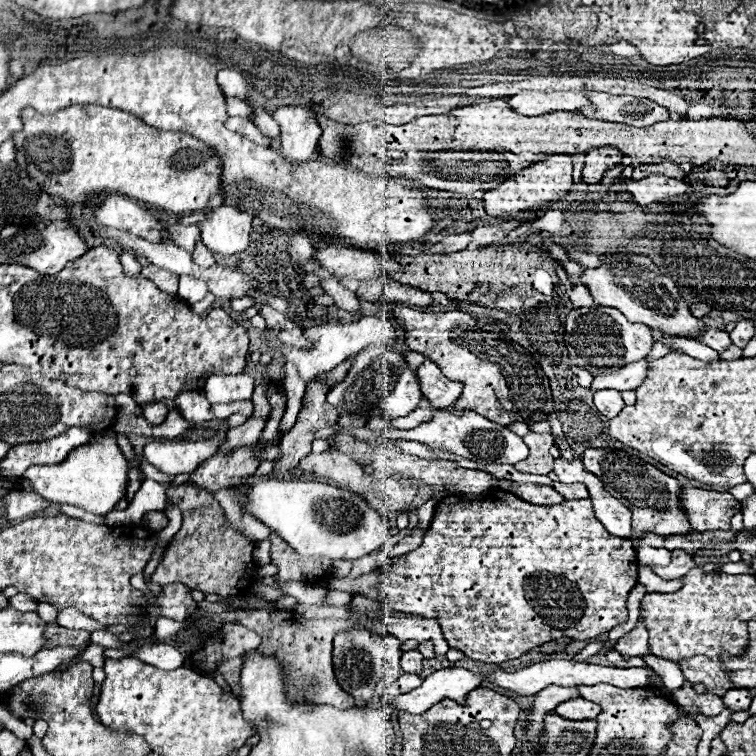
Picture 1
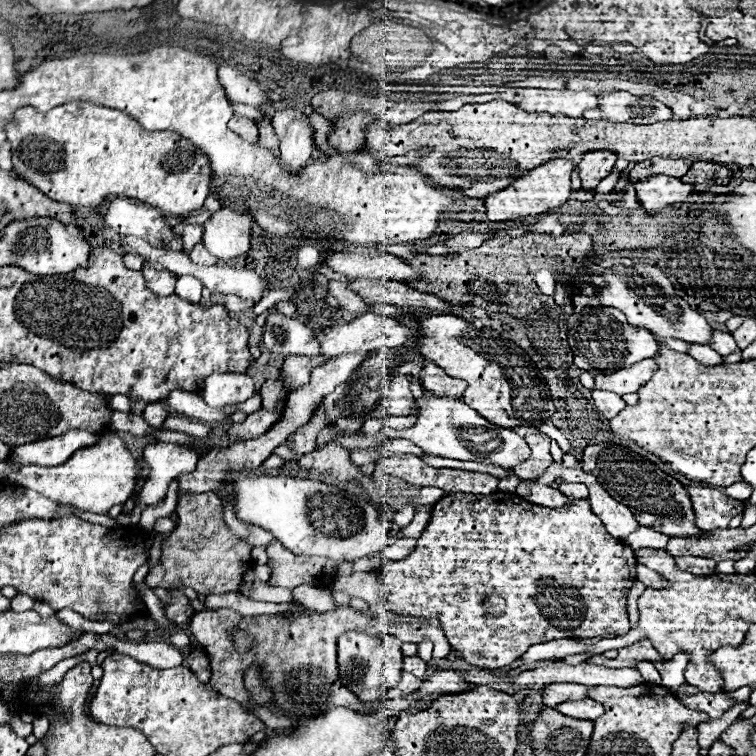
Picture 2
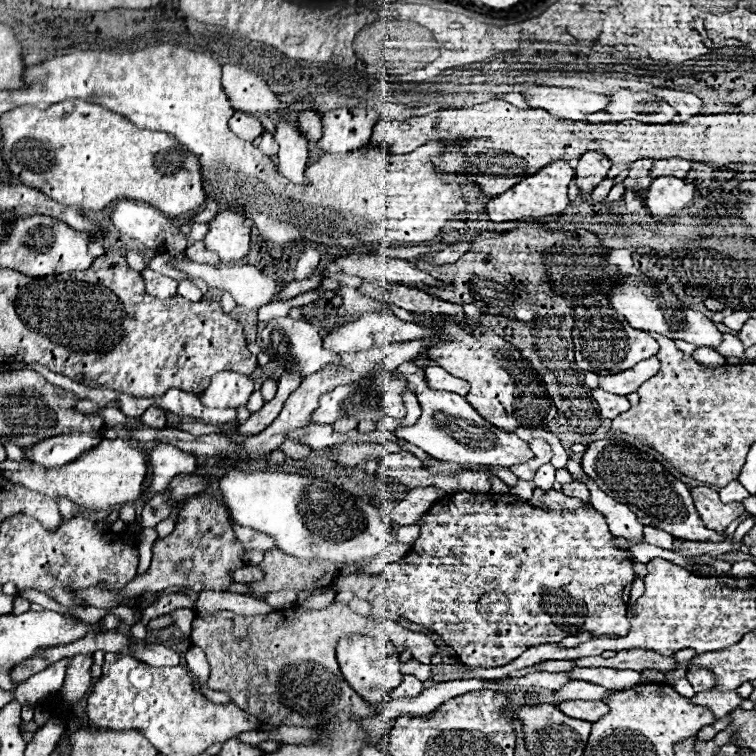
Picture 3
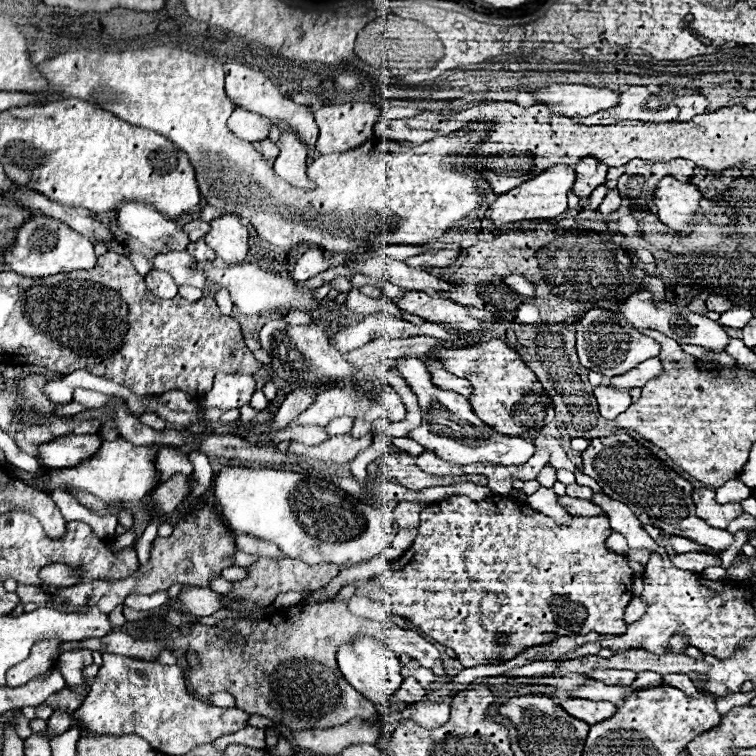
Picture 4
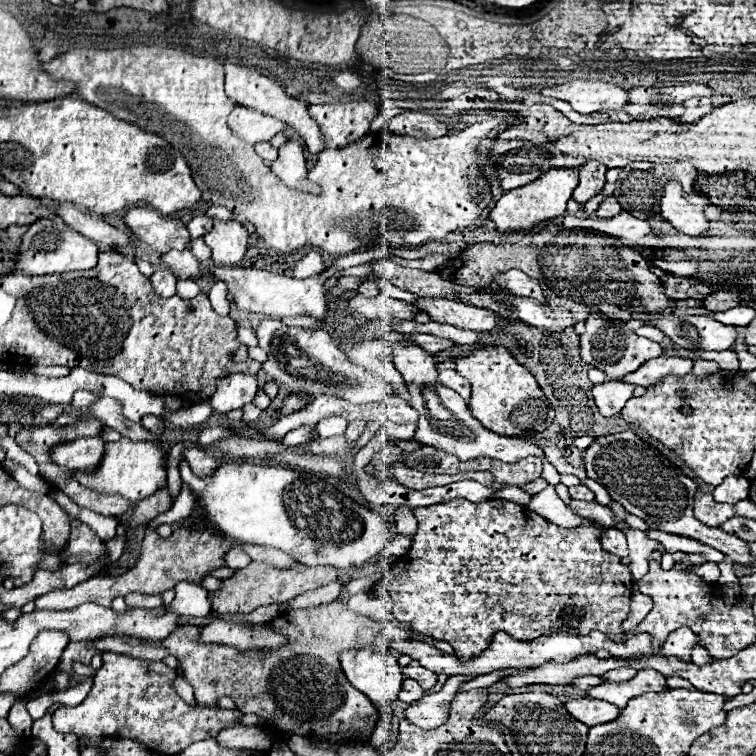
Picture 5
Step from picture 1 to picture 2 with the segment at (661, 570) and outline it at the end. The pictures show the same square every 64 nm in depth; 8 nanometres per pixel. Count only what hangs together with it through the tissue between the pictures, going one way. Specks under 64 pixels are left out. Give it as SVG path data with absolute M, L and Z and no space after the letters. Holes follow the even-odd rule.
M674 556L674 564L682 572L692 572L692 574L712 574L716 572L716 560L708 558L698 558L698 556Z

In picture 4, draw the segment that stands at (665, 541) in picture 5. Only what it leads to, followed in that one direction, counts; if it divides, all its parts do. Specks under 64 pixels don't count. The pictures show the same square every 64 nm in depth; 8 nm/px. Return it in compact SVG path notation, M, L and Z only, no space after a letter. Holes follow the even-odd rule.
M668 536L668 542L672 544L672 548L678 552L678 554L684 554L684 552L690 552L690 550L698 550L702 552L702 546L700 544L694 544L686 538L680 538L680 536Z

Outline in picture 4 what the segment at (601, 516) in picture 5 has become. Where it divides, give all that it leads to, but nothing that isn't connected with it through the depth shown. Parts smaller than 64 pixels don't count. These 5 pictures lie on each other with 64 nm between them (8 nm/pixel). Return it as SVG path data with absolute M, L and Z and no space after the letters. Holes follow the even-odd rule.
M558 496L556 500L570 514L578 514L578 516L604 516L604 510L598 508L596 504L592 504L590 500L580 500L580 498L570 498L570 496Z

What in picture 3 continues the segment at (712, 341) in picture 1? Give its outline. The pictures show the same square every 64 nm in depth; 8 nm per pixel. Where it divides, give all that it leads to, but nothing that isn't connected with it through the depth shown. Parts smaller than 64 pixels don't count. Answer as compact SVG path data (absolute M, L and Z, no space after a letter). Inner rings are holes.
M722 334L722 344L716 348L722 356L736 356L736 358L740 358L742 362L754 362L754 360L746 360L744 358L744 346L742 346L742 342L736 338L736 336L732 336L732 334Z

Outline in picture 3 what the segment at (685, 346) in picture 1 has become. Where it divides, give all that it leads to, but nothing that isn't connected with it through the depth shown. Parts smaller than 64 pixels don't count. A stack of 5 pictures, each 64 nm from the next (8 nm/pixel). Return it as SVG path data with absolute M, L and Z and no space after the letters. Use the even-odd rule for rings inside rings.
M696 348L692 356L694 356L700 364L704 364L704 366L722 366L722 364L726 364L726 358L720 356L720 354L718 354L716 350L712 350L712 348Z

